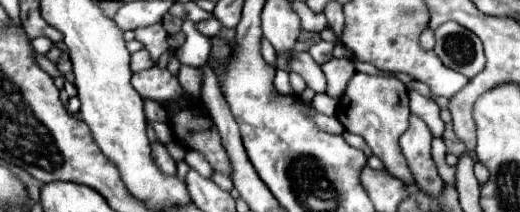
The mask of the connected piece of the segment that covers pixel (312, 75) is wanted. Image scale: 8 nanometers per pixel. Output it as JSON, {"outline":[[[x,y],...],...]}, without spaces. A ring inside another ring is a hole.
{"outline":[[[299,52],[289,60],[289,66],[293,72],[297,72],[305,84],[309,88],[313,88],[317,94],[325,94],[327,92],[327,82],[325,82],[325,74],[321,70],[321,66],[307,54],[307,52]]]}

